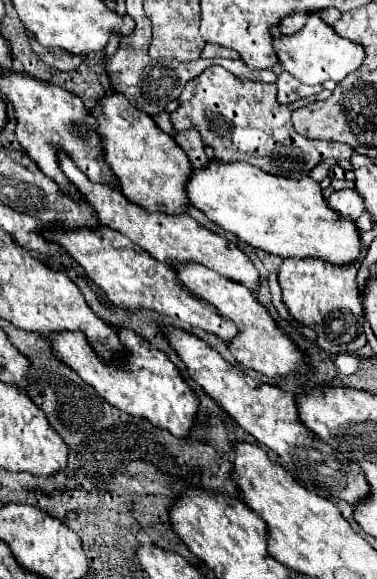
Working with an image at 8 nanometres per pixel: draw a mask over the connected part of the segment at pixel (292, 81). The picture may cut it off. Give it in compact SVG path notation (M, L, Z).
M286 71L278 77L276 85L278 85L278 101L280 101L282 105L290 105L290 103L294 103L294 101L298 101L298 99L304 99L304 97L308 97L308 95L314 95L314 93L318 93L318 91L322 89L322 87L302 85L300 81L296 81L296 77L292 77L292 75L286 73Z

